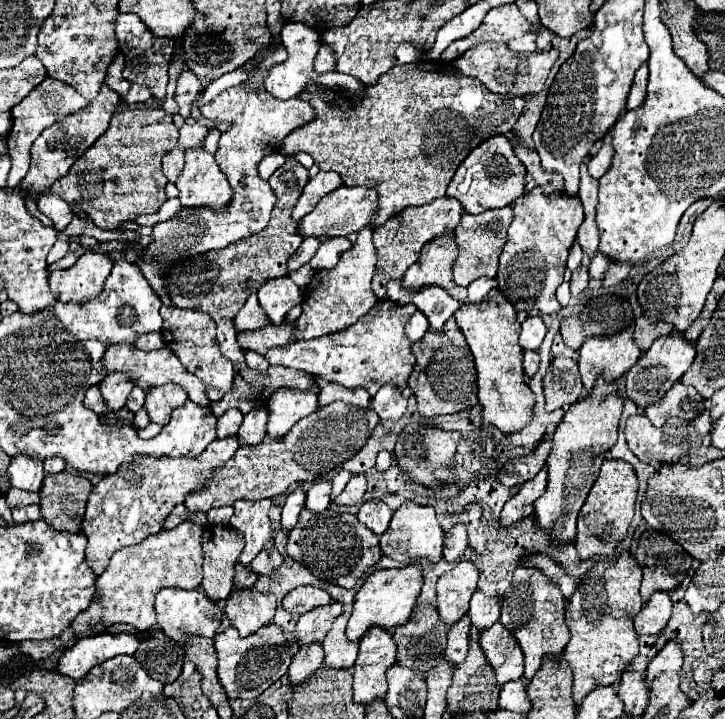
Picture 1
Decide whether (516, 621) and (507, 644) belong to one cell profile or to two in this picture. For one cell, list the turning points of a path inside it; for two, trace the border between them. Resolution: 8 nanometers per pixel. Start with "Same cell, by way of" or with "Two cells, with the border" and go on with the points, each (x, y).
Two cells, with the border (499, 621), (506, 630), (514, 634), (518, 639), (519, 645), (522, 647), (525, 664), (523, 678)

